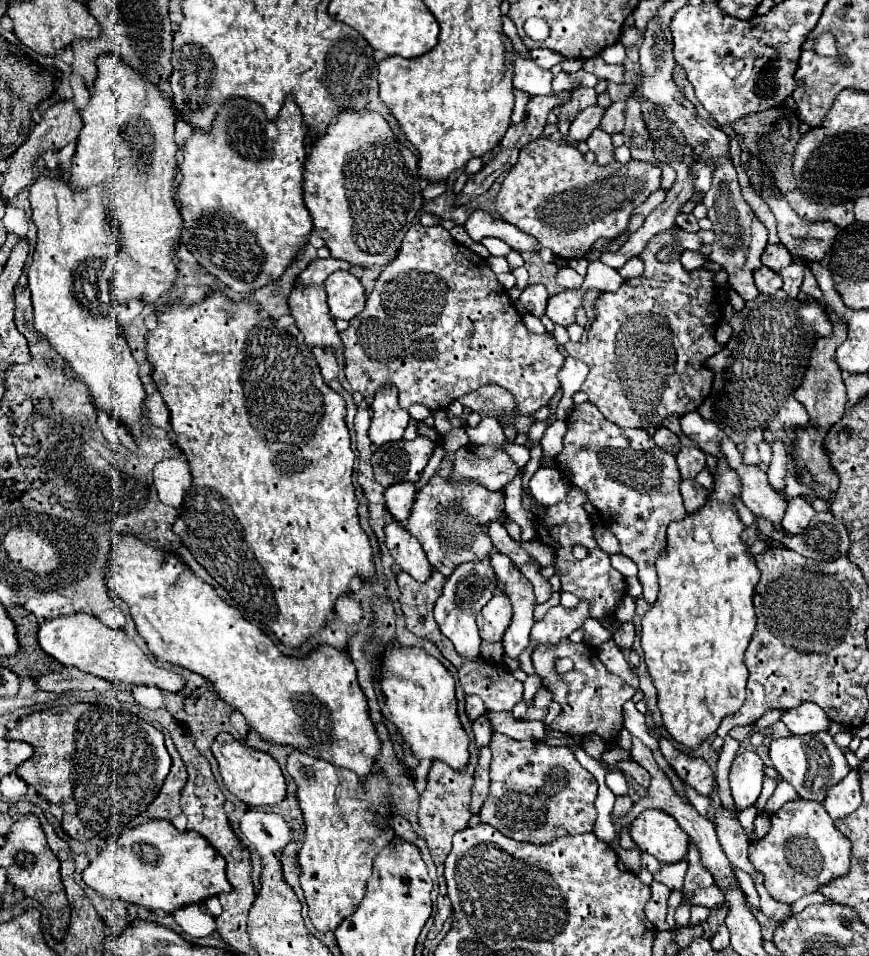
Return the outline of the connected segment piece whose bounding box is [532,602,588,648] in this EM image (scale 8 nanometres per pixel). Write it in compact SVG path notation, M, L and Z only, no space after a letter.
M580 602L580 606L572 610L564 606L550 608L548 614L532 626L534 644L548 648L560 644L564 638L568 638L574 630L582 626L584 618L588 618L588 602Z

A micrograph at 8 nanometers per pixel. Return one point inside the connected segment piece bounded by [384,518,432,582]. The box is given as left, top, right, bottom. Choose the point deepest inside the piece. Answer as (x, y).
(405, 549)

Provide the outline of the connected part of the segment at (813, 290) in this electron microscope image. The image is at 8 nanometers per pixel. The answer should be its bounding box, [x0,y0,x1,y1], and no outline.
[800,268,822,300]

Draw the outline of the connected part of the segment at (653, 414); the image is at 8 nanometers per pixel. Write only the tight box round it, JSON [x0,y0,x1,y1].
[564,230,722,432]

